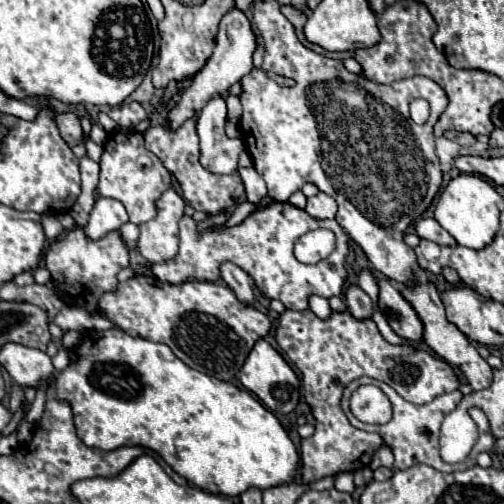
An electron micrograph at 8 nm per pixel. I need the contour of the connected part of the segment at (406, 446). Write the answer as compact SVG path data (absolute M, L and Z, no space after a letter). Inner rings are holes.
M360 377L360 379L354 379L352 383L346 385L344 395L342 395L342 411L344 411L344 415L348 417L348 421L350 421L354 427L358 427L358 429L362 429L362 431L378 433L378 435L382 437L382 441L392 449L392 453L394 453L394 457L396 457L394 469L408 469L408 467L412 467L412 465L424 463L424 465L434 467L434 469L438 469L438 471L442 471L442 473L452 473L452 471L460 471L460 469L472 467L476 455L482 453L482 451L492 451L492 445L494 445L494 437L492 437L492 433L490 433L490 425L488 425L488 421L486 421L486 415L484 415L480 409L470 407L470 409L468 409L468 415L474 419L474 423L478 425L478 431L480 431L480 437L478 437L474 449L470 451L470 455L468 455L462 463L450 465L450 463L444 463L444 461L442 461L442 457L440 457L440 445L438 445L440 423L444 421L444 417L446 417L448 413L452 413L452 411L458 407L460 399L462 399L462 393L460 393L460 391L452 391L452 393L446 393L446 395L436 397L434 401L430 401L430 403L426 403L426 405L414 405L414 403L402 399L390 385L386 385L386 383L382 383L382 381L376 381L376 379L372 379L372 377ZM366 383L380 387L380 389L386 393L386 397L390 399L390 403L392 403L394 415L392 415L392 419L390 419L388 423L384 423L384 425L368 425L368 423L362 423L362 421L358 421L358 419L350 413L350 407L348 407L350 395L356 391L356 387L366 385Z

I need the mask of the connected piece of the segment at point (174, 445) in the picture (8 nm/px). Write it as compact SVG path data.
M110 329L98 341L86 337L70 351L70 365L58 375L56 399L68 403L74 415L76 435L88 447L112 451L124 445L140 445L156 451L180 477L198 489L236 497L250 485L268 489L290 483L298 469L298 451L280 421L246 389L208 377L182 363L168 345L142 337L130 337L120 329Z

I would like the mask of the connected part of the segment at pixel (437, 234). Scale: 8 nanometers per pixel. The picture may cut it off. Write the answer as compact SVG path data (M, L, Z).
M434 217L418 219L416 225L414 225L414 229L416 229L416 235L418 235L420 239L436 241L436 243L440 243L440 245L454 245L454 237L452 237L448 231L444 231Z

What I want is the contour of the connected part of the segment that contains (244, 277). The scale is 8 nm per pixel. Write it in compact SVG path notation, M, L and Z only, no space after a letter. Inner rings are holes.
M224 261L220 265L220 275L226 281L226 285L230 289L234 289L234 293L238 295L240 301L244 301L244 303L252 303L254 301L254 293L252 293L252 287L250 287L248 273L244 273L238 265L234 265L230 261Z

